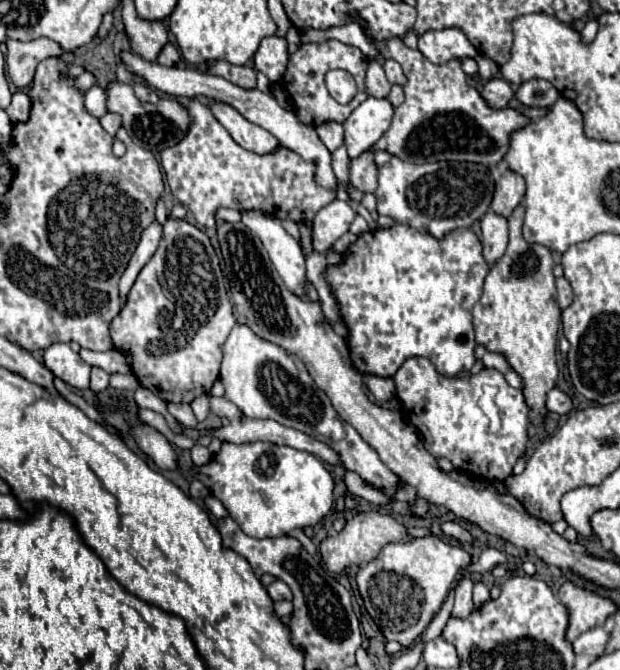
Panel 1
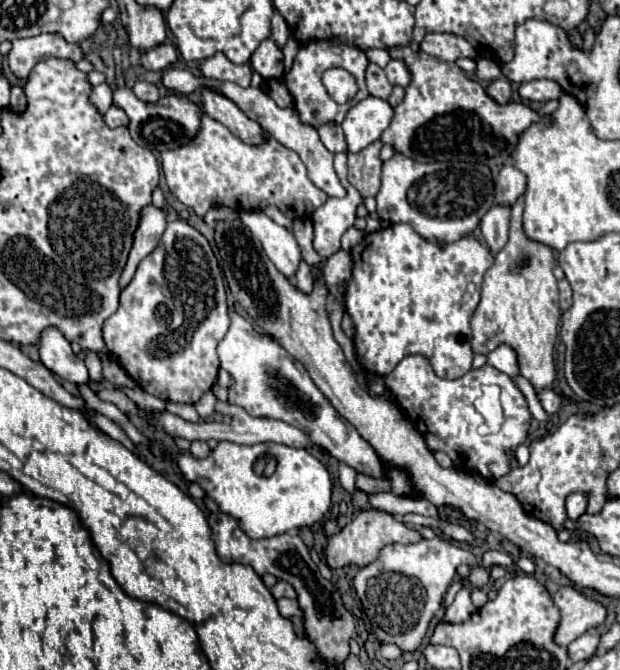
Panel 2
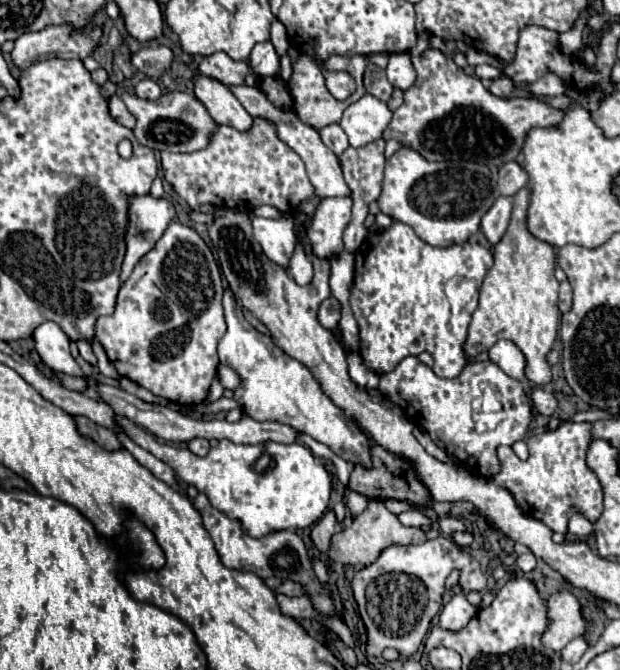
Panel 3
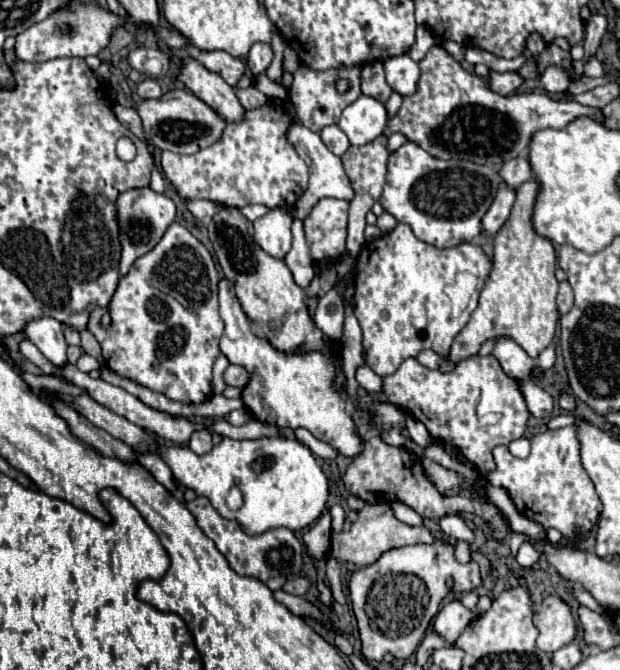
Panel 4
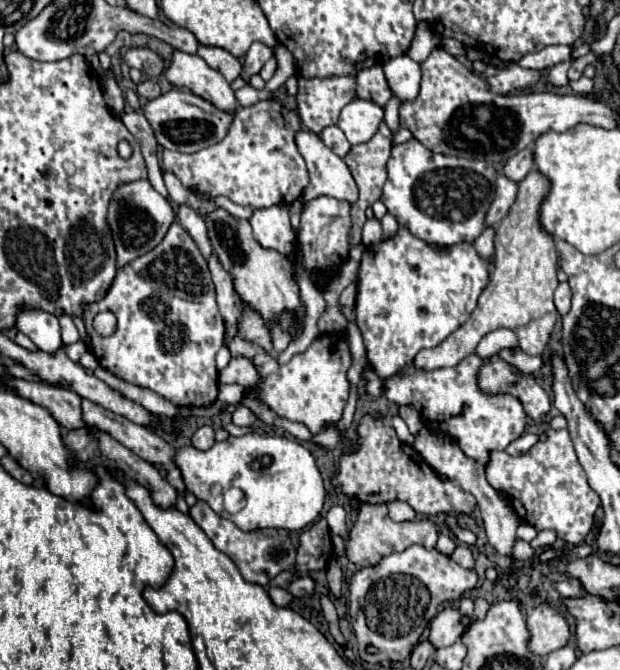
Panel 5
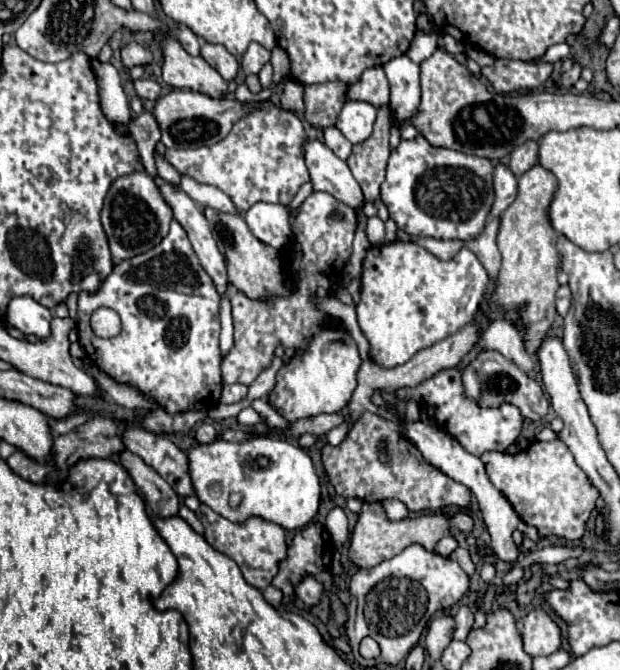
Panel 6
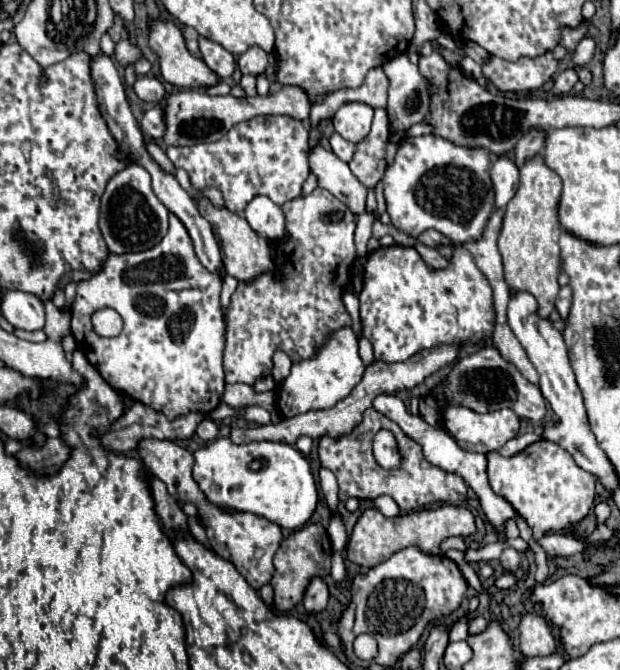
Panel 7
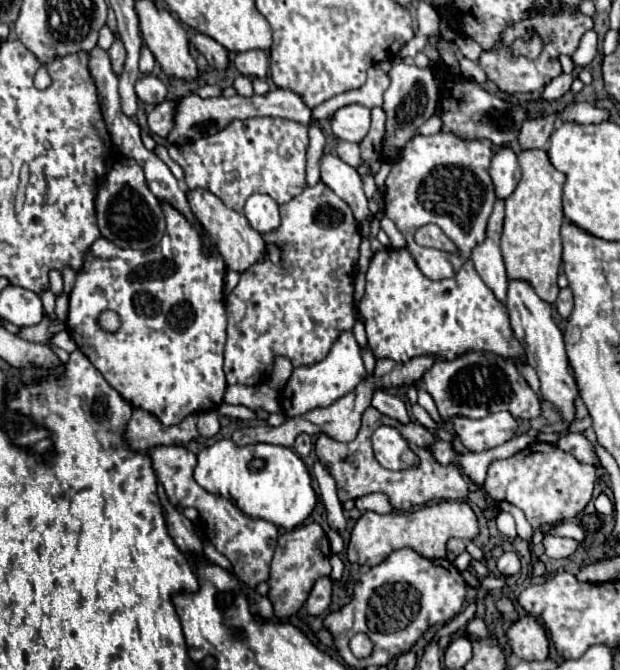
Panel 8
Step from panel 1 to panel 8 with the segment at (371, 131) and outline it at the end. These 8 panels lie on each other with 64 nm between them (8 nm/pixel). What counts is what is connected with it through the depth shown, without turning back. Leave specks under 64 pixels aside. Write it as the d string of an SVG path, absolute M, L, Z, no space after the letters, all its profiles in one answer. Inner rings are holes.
M358 104L344 106L332 116L332 132L346 142L360 142L370 130L370 110Z

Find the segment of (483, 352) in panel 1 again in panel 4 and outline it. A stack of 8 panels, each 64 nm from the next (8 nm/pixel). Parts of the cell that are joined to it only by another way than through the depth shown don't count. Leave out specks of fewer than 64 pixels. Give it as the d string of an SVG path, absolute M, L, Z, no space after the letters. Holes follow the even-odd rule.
M506 338L496 344L492 354L498 358L502 370L516 380L530 378L530 374L536 370L548 370L554 366L556 360L554 346L548 346L538 358L530 358L514 340L506 340Z

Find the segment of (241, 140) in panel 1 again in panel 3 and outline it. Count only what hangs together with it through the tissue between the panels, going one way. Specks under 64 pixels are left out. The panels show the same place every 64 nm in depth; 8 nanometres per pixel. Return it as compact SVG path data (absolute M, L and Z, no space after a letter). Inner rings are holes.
M196 74L192 82L196 98L208 108L218 124L228 124L236 130L248 130L252 126L252 116L242 108L226 84L202 74Z

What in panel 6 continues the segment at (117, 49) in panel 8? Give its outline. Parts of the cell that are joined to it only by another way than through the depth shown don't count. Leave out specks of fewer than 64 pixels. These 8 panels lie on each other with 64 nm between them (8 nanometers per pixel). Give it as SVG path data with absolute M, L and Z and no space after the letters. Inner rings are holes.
M128 42L126 46L122 46L120 56L122 56L122 64L124 64L126 68L138 66L138 64L148 66L150 60L152 60L152 54L150 54L144 46L140 46L140 44L136 44L136 42Z

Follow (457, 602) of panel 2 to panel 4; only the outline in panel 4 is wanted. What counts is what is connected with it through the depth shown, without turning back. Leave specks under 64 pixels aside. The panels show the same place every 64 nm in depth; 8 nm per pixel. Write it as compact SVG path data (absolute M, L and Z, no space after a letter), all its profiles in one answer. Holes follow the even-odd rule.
M452 600L434 618L434 632L442 636L448 644L454 644L456 638L464 632L464 628L472 622L472 618L474 614L464 608L460 600Z

